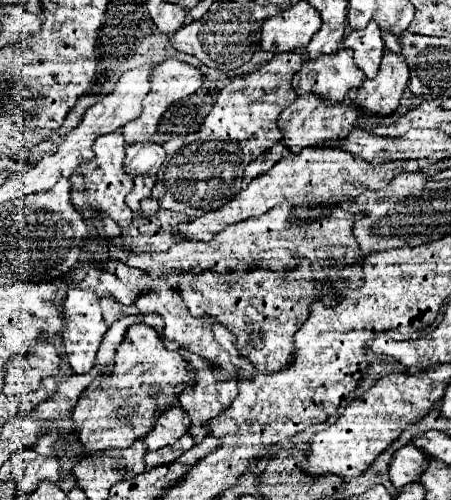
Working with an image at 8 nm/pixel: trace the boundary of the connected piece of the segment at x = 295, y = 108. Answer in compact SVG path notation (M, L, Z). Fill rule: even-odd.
M298 97L290 107L282 111L278 119L278 129L282 131L284 147L288 147L292 153L300 153L306 147L316 147L328 141L344 139L356 125L356 121L358 111L348 101L344 101L342 105L326 105L326 101L318 101L314 97Z

